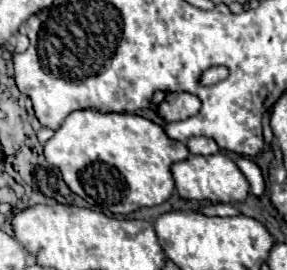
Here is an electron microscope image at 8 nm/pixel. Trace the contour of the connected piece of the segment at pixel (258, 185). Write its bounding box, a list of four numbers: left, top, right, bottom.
[237,156,265,198]

